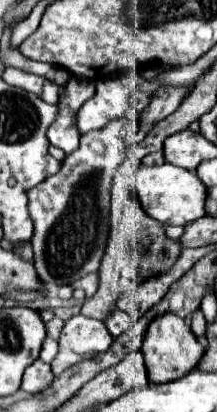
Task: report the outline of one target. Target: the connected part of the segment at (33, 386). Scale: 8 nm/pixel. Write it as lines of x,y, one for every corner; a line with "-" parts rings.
37,359
25,369
21,389
27,393
37,393
37,391
45,389
47,385
51,385
51,381
53,381
51,367
47,363
43,363
41,359

